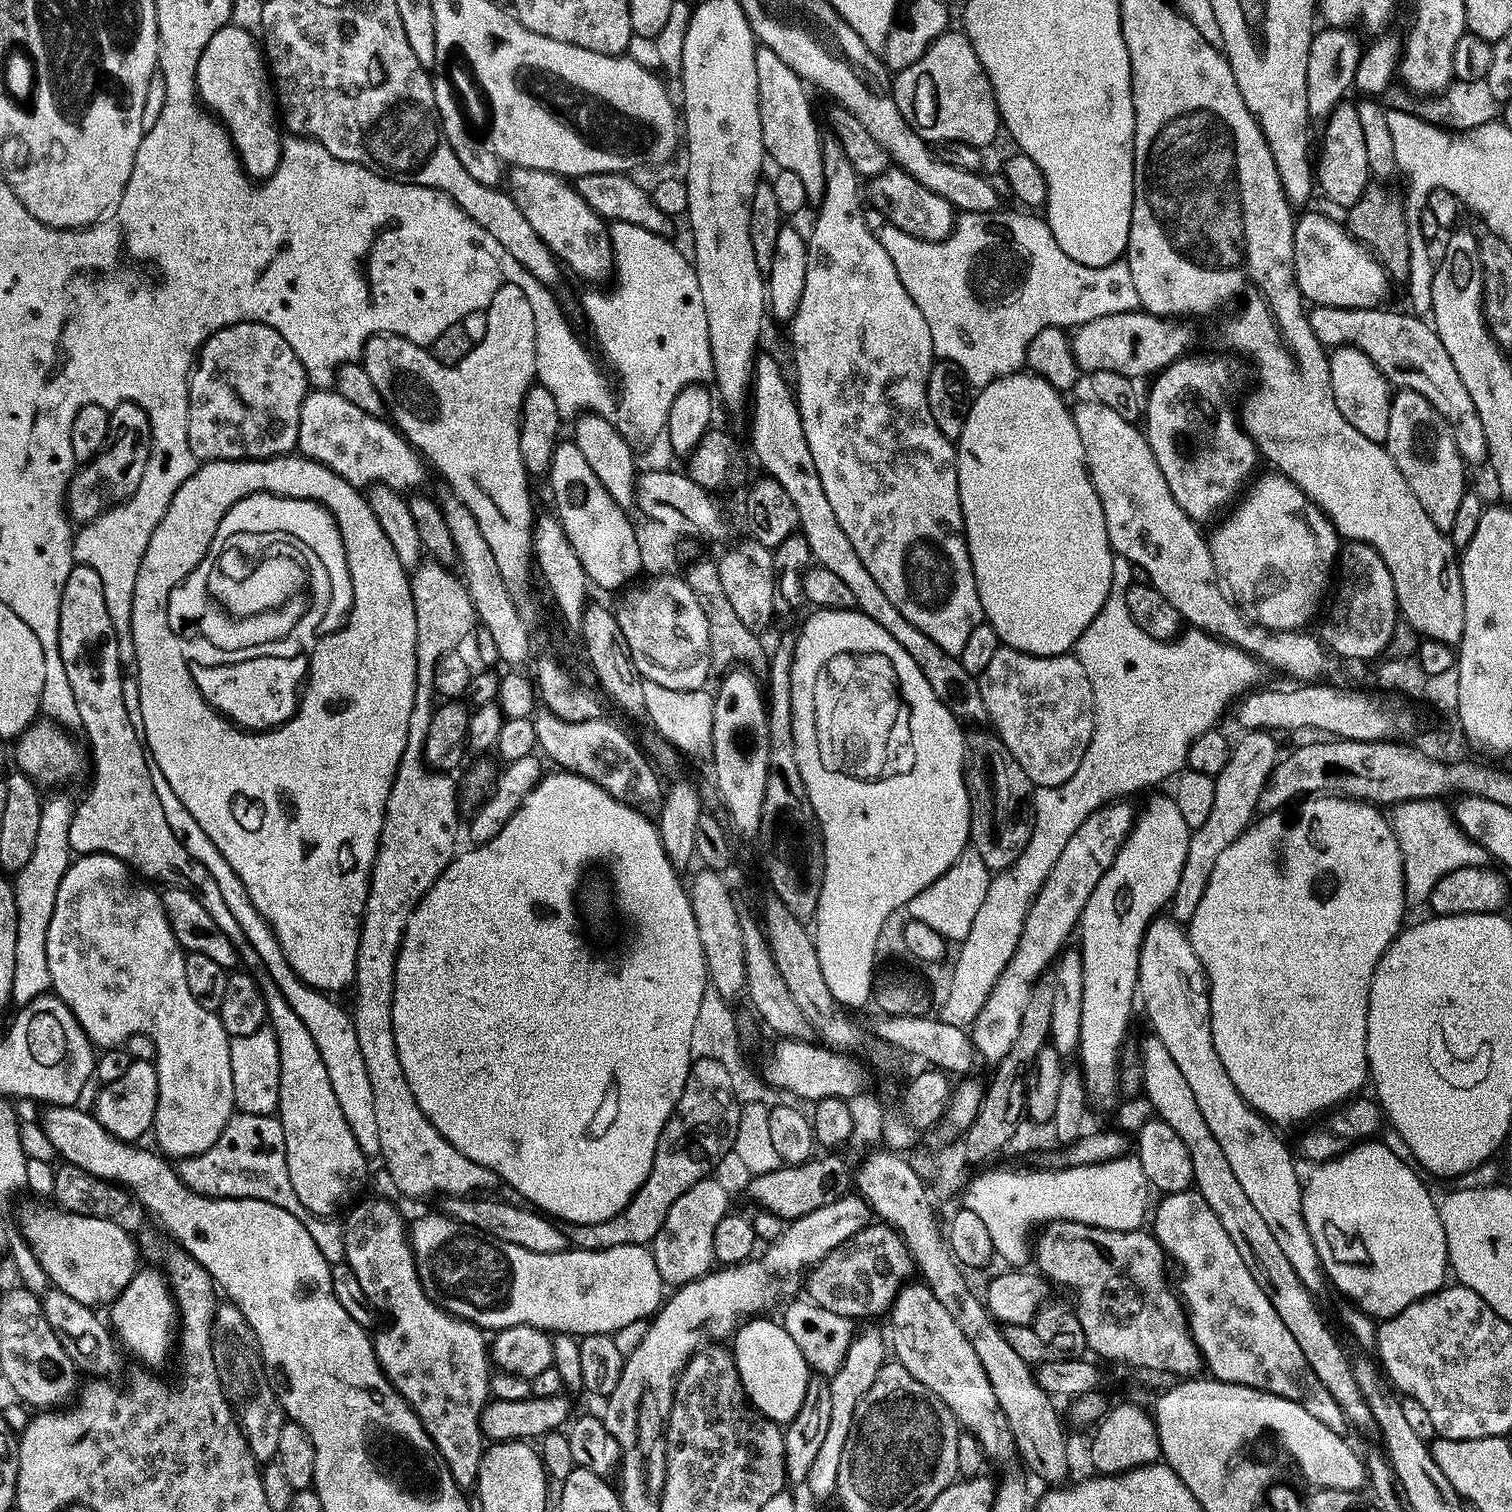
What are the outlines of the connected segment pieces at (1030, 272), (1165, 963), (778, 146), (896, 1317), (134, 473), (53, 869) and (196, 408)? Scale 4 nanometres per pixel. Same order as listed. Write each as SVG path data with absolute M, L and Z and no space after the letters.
M1007 210L991 212L990 214L965 212L957 219L952 236L948 240L938 242L919 240L893 226L882 229L878 234L886 254L890 254L890 258L898 270L898 278L902 278L902 286L906 286L906 294L910 294L910 298L914 298L914 306L918 306L918 310L922 310L922 315L926 317L926 326L930 326L930 338L934 338L937 361L949 360L957 364L964 371L969 385L976 390L989 388L995 380L1001 380L1003 376L1017 375L1028 363L1030 342L1034 342L1034 338L1038 338L1038 334L1042 334L1042 330L1050 330L1051 328L1075 330L1081 324L1089 324L1098 318L1110 318L1116 314L1130 314L1139 311L1140 308L1138 290L1134 287L1134 274L1130 274L1128 263L1117 262L1105 268L1079 265L1078 262L1071 260L1062 247L1058 246L1047 219L1040 217L1039 220L1036 217L1039 215L1036 214L1024 215L1028 216L1022 216L1018 212L1007 212Z
M1157 918L1153 920L1148 933L1144 935L1144 944L1140 947L1140 987L1138 989L1139 999L1144 1004L1144 1012L1148 1015L1148 1020L1152 1023L1151 1031L1162 1042L1162 1046L1166 1046L1166 1051L1170 1053L1170 1058L1174 1058L1178 1070L1182 1070L1182 1075L1186 1077L1186 1083L1190 1086L1190 1091L1194 1094L1198 1106L1202 1109L1202 1118L1206 1118L1206 1123L1210 1125L1210 1131L1213 1132L1214 1138L1218 1138L1218 1146L1222 1146L1222 1154L1226 1154L1226 1159L1230 1162L1230 1170L1234 1170L1234 1175L1238 1177L1238 1183L1242 1185L1242 1190L1250 1198L1251 1204L1258 1210L1258 1214L1262 1214L1262 1219L1266 1221L1266 1226L1270 1226L1270 1231L1274 1233L1274 1239L1278 1242L1278 1247L1282 1249L1282 1254L1286 1254L1290 1266L1294 1266L1294 1274L1298 1274L1298 1278L1302 1278L1302 1282L1308 1287L1309 1292L1320 1294L1324 1284L1326 1288L1326 1277L1323 1267L1320 1263L1320 1255L1314 1246L1314 1238L1310 1238L1310 1230L1306 1226L1306 1218L1304 1217L1304 1190L1302 1187L1302 1176L1296 1173L1296 1164L1292 1161L1292 1156L1288 1153L1288 1148L1275 1136L1273 1125L1265 1120L1259 1112L1252 1111L1248 1104L1242 1098L1242 1094L1238 1094L1238 1090L1234 1086L1234 1082L1230 1082L1230 1074L1226 1074L1226 1066L1222 1066L1222 1058L1218 1058L1218 1050L1214 1050L1214 1038L1212 1037L1212 1017L1210 1015L1210 989L1208 981L1204 974L1204 967L1198 958L1198 954L1194 950L1192 941L1189 940L1185 925L1178 923L1175 918Z
M760 46L756 49L758 62L758 94L760 95L760 113L762 114L762 138L765 153L777 165L779 171L798 174L802 178L804 195L809 201L824 199L826 190L826 170L824 169L825 141L820 140L820 128L816 125L816 116L812 113L812 104L808 101L809 89L774 50Z
M912 1282L903 1287L890 1311L891 1318L890 1348L893 1353L896 1351L895 1359L899 1364L906 1370L910 1370L910 1374L914 1374L914 1378L918 1378L918 1382L922 1382L926 1390L938 1394L938 1398L946 1402L948 1409L955 1414L961 1429L967 1430L978 1440L989 1461L997 1460L998 1463L1004 1464L1012 1455L1015 1457L1018 1452L1016 1435L1012 1433L1006 1414L1002 1414L1002 1406L998 1404L994 1386L990 1386L990 1378L986 1376L982 1361L978 1358L978 1354L974 1354L974 1346L970 1346L970 1338L962 1334L962 1326L954 1322L950 1310L946 1310L946 1306L938 1302L932 1289L923 1282Z
M119 404L111 409L108 440L104 444L104 450L72 477L67 502L71 519L77 525L83 526L134 498L134 494L138 494L143 476L146 475L146 462L150 462L151 449L152 428L146 410L142 410L142 406L137 404Z
M56 796L43 805L34 856L14 880L18 894L18 966L15 967L15 978L24 984L24 988L28 988L28 996L33 996L35 1000L45 995L52 986L46 946L50 918L54 918L54 906L58 903L58 886L62 886L66 870L74 863L70 846L73 811L73 801L68 801L64 796Z
M235 324L218 330L204 343L188 385L190 402L189 440L197 462L213 464L227 460L275 460L300 447L302 406L310 385L308 375L294 354L294 346L265 324Z

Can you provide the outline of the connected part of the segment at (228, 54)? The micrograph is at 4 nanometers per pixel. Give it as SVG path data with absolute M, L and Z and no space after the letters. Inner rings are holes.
M229 26L218 30L218 34L214 34L214 38L210 38L210 42L202 54L202 62L198 62L196 91L200 103L204 105L205 109L227 128L245 172L252 177L253 181L263 182L270 179L278 170L278 166L282 162L286 140L285 137L280 137L282 120L278 115L278 97L274 91L274 81L270 75L270 69L266 63L265 49L257 37L255 40L246 29L236 27Z

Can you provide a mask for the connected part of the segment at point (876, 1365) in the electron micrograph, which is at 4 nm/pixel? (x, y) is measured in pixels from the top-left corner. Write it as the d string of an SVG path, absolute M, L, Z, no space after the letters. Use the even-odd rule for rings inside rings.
M868 1330L864 1333L861 1331L853 1339L841 1370L829 1381L832 1403L829 1431L805 1483L806 1490L809 1490L811 1496L820 1502L831 1497L833 1499L837 1495L838 1469L842 1464L842 1455L850 1438L850 1430L853 1429L854 1414L857 1413L862 1398L870 1392L878 1374L884 1368L888 1358L886 1354L888 1355L888 1346L885 1337L883 1340L876 1330Z

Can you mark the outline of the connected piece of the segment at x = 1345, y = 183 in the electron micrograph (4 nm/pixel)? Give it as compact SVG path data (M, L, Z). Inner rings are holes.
M1348 102L1340 104L1324 128L1324 153L1318 158L1318 188L1325 192L1341 210L1355 206L1369 191L1370 173L1366 156L1365 135L1362 134L1358 108Z

